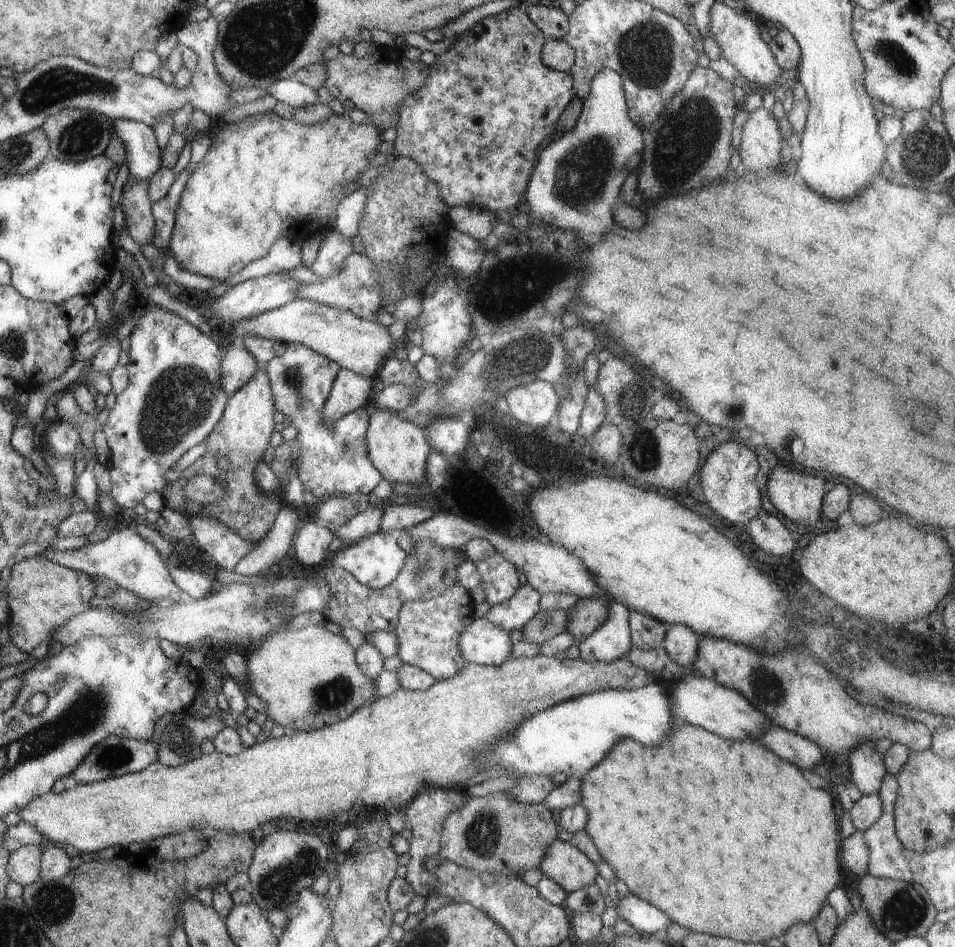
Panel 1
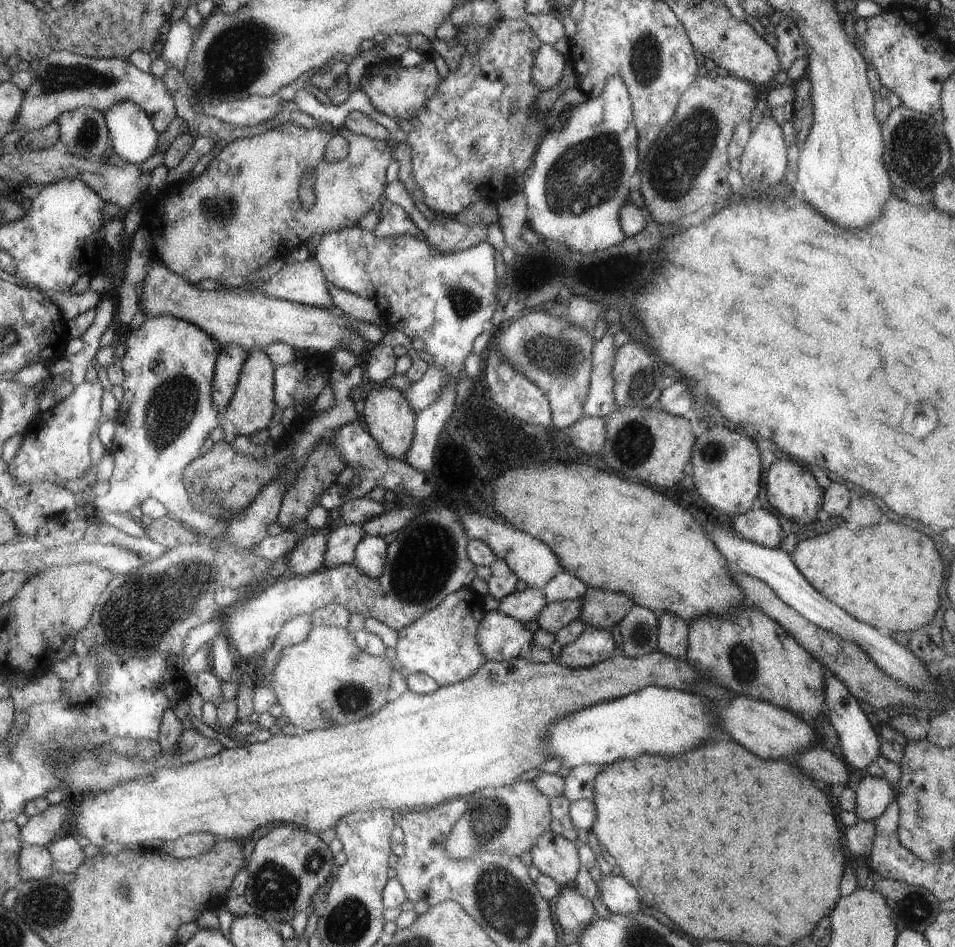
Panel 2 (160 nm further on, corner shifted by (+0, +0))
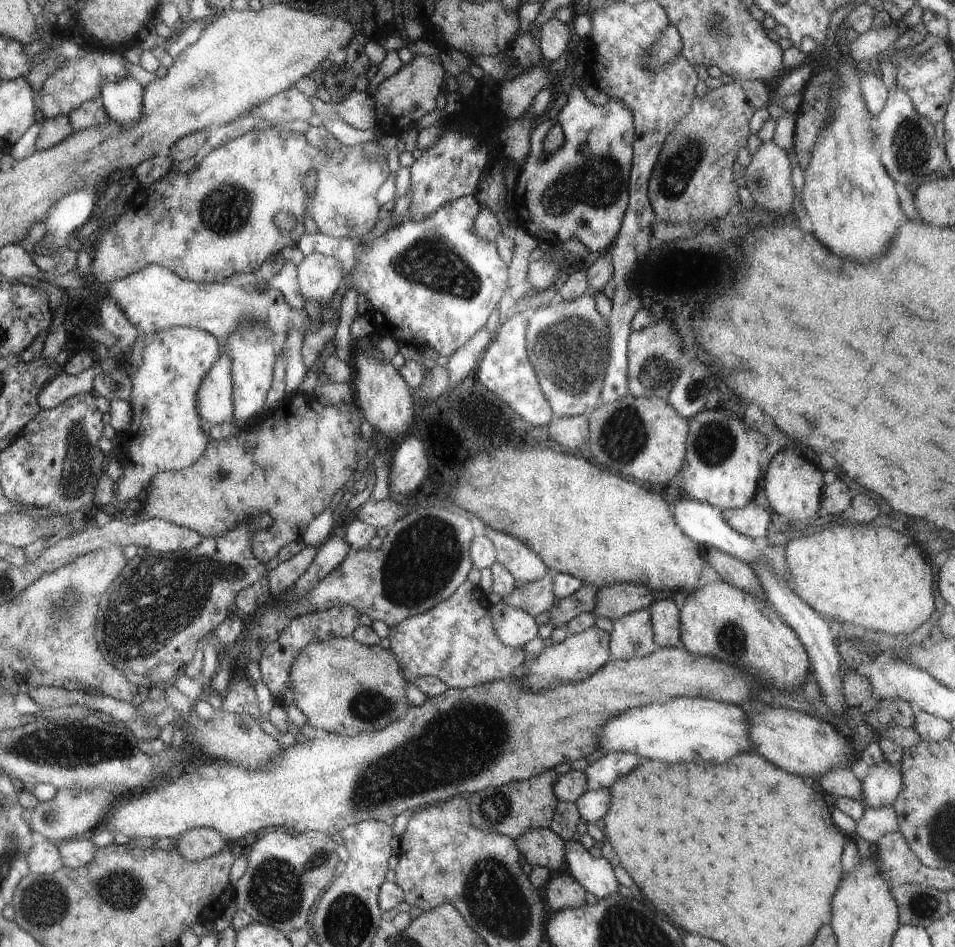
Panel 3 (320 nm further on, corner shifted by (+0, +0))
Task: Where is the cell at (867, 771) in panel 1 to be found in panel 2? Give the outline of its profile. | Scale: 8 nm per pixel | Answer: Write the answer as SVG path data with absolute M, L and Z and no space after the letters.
M827 670L824 674L824 710L839 740L839 748L843 752L844 762L850 771L864 771L880 752L880 740L865 718L858 700L845 688L845 685Z

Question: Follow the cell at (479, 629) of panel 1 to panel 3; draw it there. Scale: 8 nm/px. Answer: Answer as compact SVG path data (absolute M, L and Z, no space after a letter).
M501 600L491 604L489 612L495 636L506 647L522 647L536 635L538 625L526 612L508 607Z

